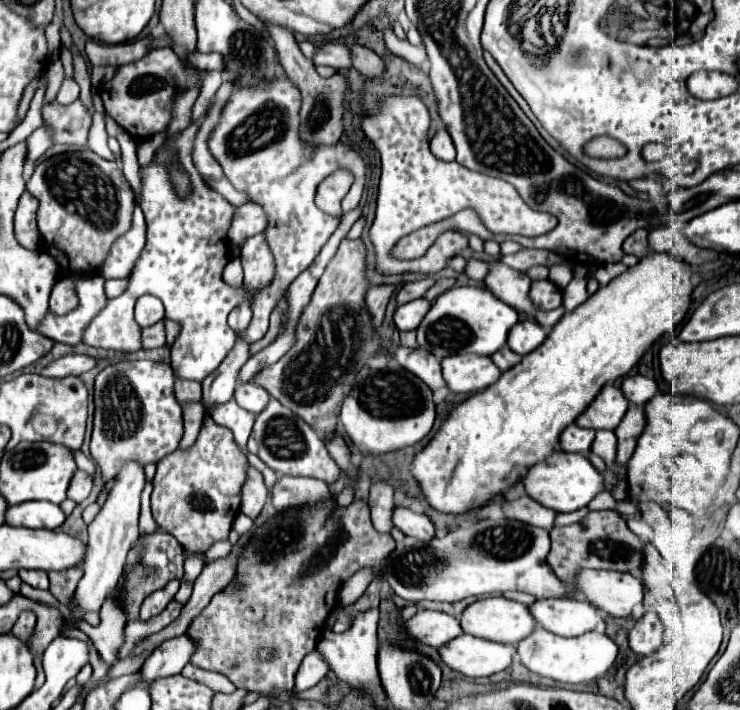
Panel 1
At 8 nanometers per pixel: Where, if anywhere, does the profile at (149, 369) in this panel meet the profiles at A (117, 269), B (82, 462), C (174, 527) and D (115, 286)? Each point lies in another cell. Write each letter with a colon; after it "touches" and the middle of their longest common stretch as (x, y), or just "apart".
A: apart
B: touches (95, 463)
C: touches (166, 455)
D: apart

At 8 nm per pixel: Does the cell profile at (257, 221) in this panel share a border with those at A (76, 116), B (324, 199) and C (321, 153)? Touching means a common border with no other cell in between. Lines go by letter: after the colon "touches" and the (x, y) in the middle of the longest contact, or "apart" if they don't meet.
A: apart
B: apart
C: touches (264, 210)

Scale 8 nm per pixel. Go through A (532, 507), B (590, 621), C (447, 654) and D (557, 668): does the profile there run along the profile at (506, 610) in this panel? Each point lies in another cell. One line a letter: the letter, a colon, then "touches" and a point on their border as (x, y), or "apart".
A: apart
B: touches (533, 616)
C: touches (484, 639)
D: touches (527, 634)

